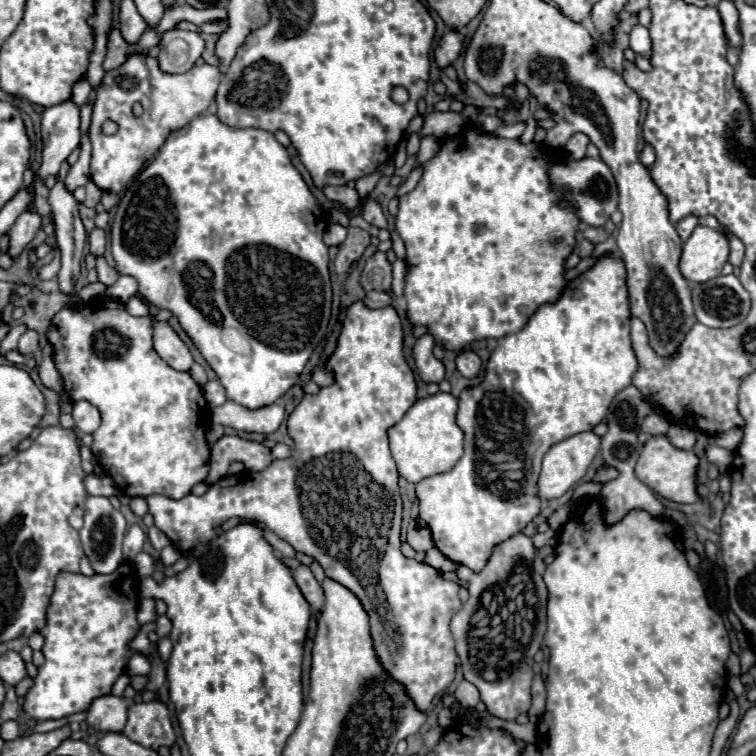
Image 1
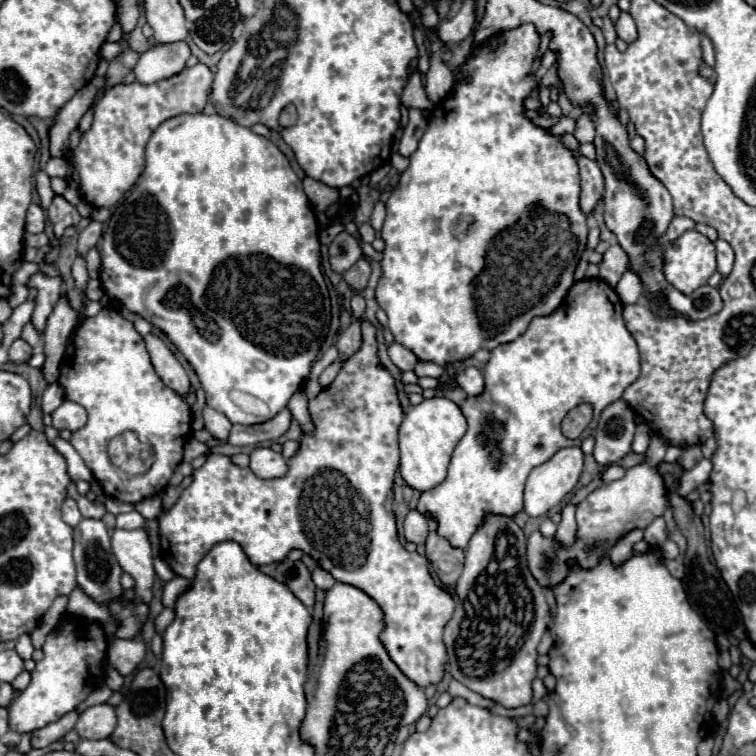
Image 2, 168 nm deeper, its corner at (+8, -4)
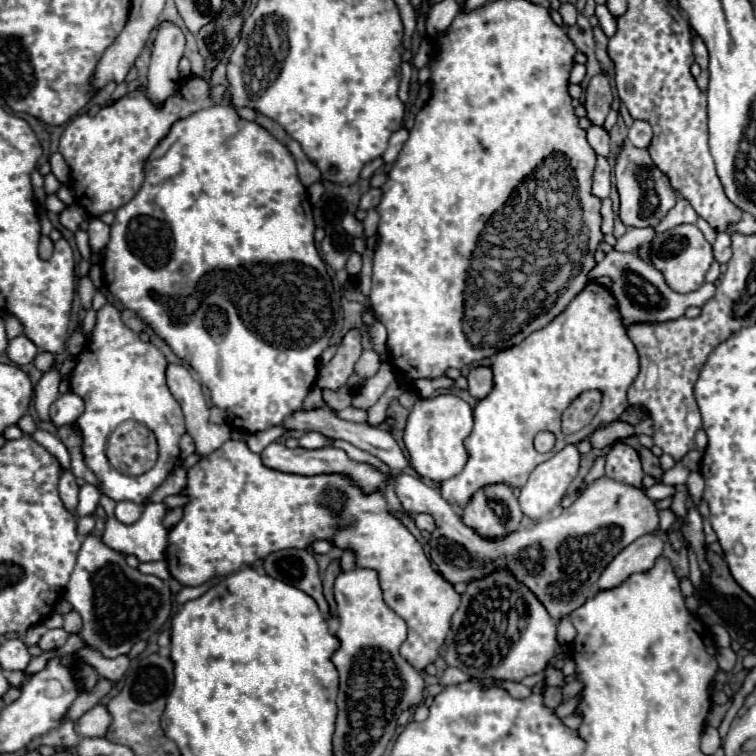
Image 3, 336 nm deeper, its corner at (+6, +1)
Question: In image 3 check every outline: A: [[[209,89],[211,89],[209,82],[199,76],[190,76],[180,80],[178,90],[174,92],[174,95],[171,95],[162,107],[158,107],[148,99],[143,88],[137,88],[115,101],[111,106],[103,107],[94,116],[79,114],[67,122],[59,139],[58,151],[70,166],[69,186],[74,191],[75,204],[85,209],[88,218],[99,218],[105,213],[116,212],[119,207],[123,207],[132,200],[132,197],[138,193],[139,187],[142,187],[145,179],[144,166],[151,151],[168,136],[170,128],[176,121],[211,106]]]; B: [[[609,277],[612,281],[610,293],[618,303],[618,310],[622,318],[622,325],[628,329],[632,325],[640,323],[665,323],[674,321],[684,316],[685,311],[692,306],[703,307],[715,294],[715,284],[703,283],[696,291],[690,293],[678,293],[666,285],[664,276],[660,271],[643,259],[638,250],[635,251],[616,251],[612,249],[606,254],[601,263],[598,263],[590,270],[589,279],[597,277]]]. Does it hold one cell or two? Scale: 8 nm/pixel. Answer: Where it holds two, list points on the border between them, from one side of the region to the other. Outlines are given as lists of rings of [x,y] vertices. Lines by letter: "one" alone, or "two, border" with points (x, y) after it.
A: one
B: one

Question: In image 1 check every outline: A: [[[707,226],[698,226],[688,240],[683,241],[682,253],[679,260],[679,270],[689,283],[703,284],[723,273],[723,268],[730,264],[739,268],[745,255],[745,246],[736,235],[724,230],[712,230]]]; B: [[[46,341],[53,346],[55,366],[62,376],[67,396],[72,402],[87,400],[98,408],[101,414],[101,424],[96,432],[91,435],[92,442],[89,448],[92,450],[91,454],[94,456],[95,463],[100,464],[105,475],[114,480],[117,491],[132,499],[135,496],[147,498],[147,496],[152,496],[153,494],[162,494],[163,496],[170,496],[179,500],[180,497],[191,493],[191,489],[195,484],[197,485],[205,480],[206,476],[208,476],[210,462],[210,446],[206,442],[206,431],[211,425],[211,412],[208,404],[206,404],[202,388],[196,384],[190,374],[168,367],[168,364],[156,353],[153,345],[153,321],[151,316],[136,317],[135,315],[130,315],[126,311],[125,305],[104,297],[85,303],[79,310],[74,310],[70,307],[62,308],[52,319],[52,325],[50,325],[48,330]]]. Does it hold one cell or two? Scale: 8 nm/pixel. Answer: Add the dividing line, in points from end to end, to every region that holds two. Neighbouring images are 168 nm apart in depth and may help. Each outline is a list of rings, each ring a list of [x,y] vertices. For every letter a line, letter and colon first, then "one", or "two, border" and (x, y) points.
A: two, border (725, 232), (729, 248), (728, 263)
B: one

